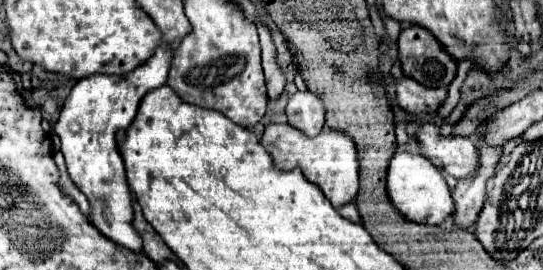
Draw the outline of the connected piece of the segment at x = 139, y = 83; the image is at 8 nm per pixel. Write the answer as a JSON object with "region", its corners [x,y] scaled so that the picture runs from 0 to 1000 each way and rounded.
{"region":[[[300,163],[289,178],[282,215],[274,215],[267,237],[252,244],[238,274],[171,274],[149,289],[131,333],[131,348],[120,363],[109,444],[94,474],[94,489],[105,496],[112,519],[112,563],[120,578],[127,652],[168,756],[168,830],[212,904],[249,933],[260,926],[260,867],[245,844],[245,741],[230,667],[227,585],[215,556],[212,489],[234,474],[245,452],[252,393],[271,341],[304,311],[315,215],[315,178]]]}

